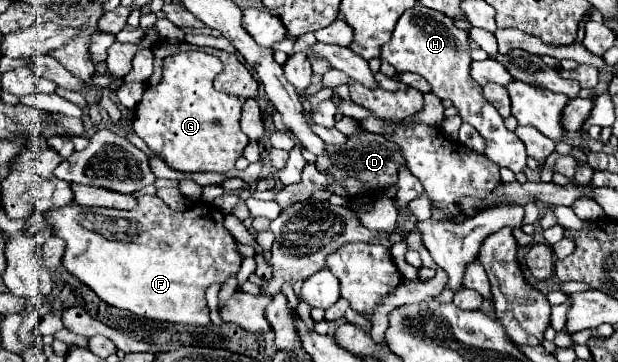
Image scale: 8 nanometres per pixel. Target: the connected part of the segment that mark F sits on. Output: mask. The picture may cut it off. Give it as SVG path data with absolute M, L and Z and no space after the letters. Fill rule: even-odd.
M141 195L137 209L119 211L105 207L67 205L65 209L53 209L53 213L33 213L27 219L23 233L37 235L43 227L49 227L53 235L65 241L63 265L73 277L87 285L101 301L111 307L131 311L139 317L185 323L185 325L209 325L209 307L205 301L205 289L211 283L225 283L229 275L239 271L241 255L237 253L235 237L223 227L223 213L213 205L195 205L183 213L169 209L155 195Z

